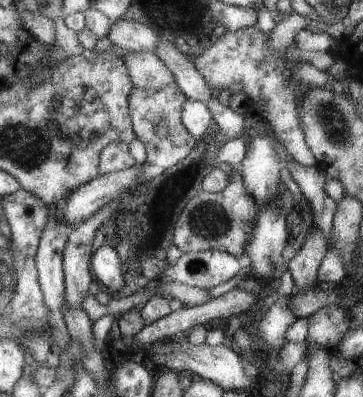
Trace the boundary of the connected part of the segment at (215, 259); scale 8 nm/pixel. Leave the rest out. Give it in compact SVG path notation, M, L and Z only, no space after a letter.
M219 250L190 251L183 252L173 266L167 266L159 274L159 278L160 284L163 284L163 282L179 282L179 284L185 284L185 286L208 290L222 282L227 282L239 272L239 269L237 257L226 252Z

